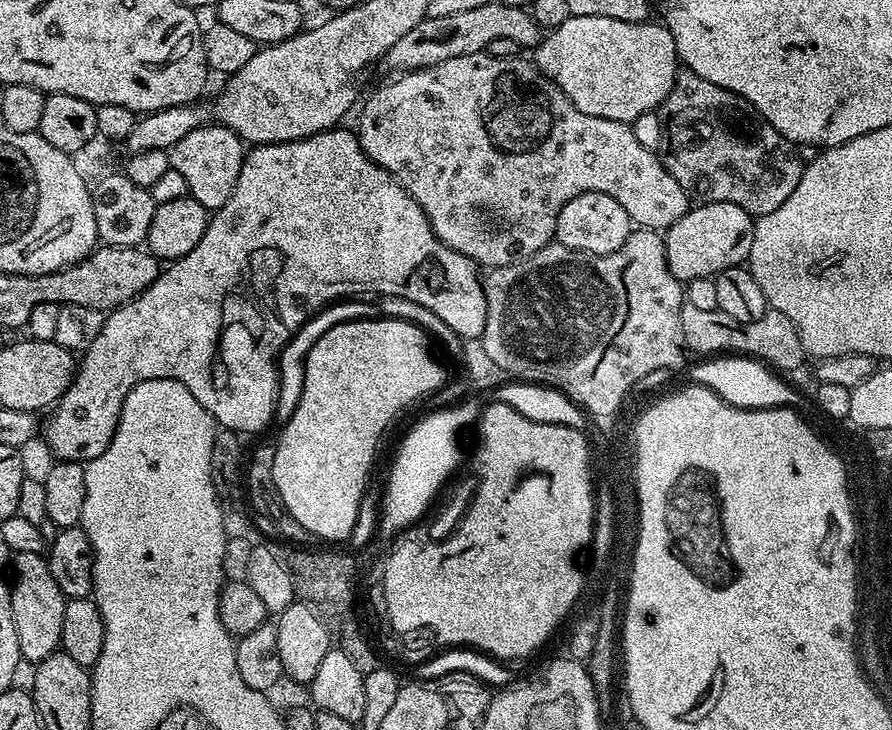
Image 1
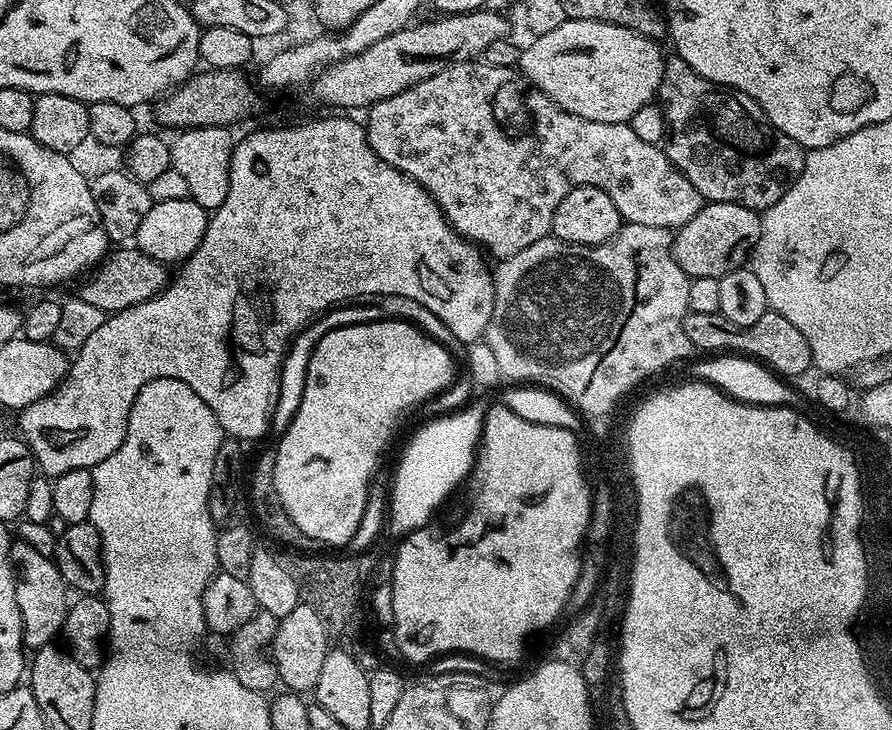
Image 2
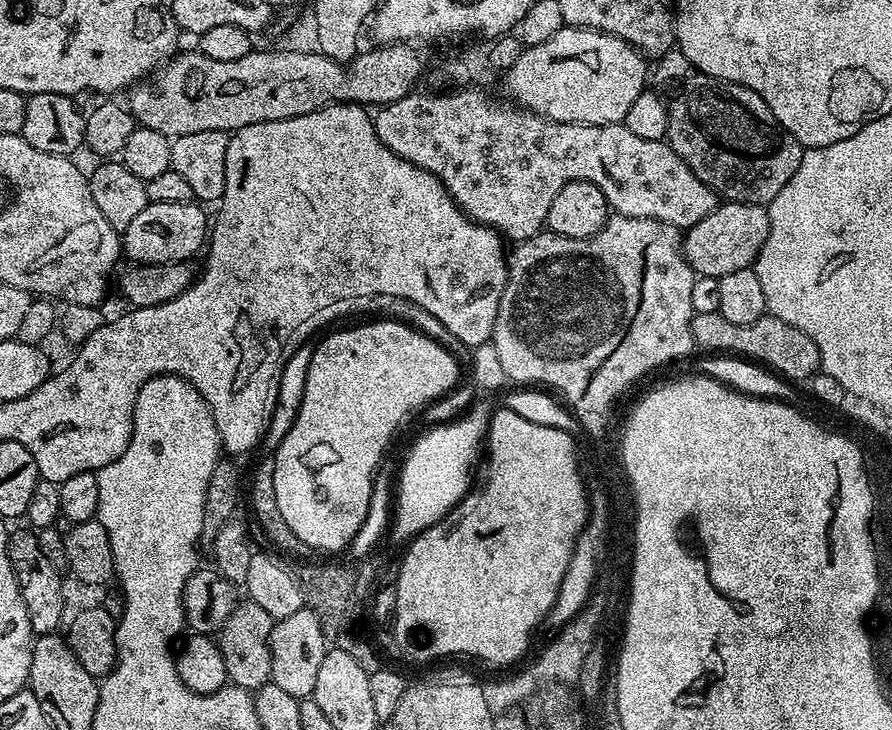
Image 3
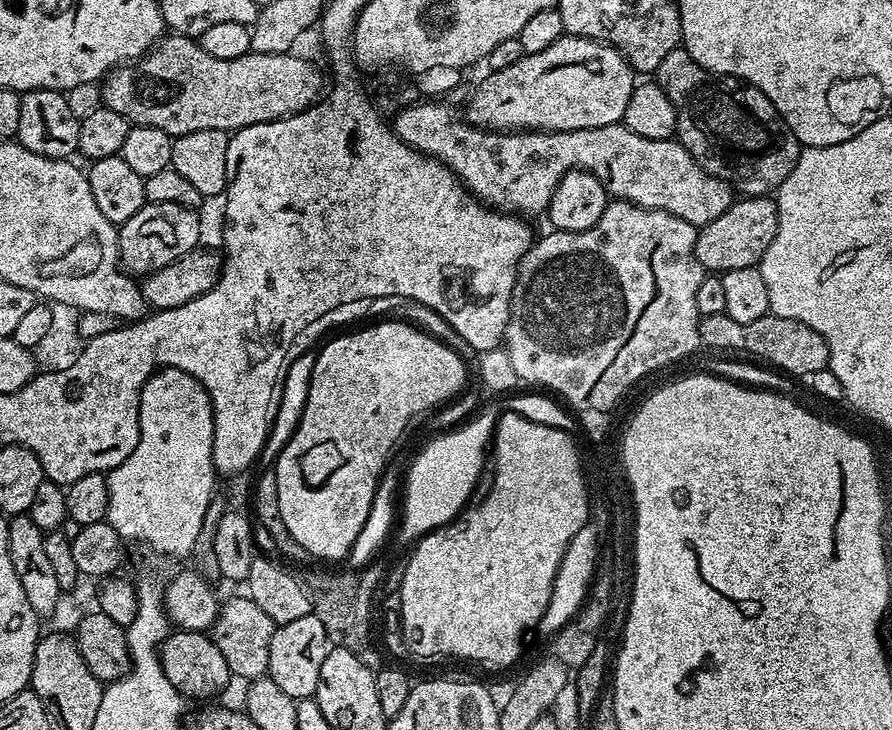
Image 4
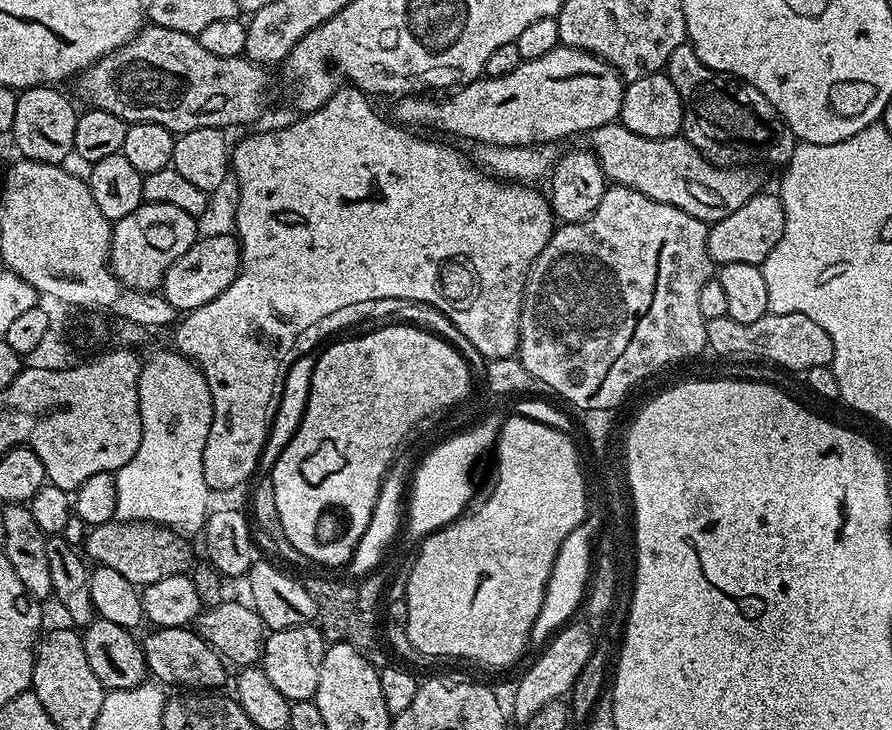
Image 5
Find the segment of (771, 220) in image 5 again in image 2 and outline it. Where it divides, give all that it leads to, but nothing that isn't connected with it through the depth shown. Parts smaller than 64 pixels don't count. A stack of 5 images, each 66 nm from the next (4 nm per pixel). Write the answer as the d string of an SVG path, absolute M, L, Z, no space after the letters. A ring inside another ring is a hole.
M708 202L672 237L672 253L689 278L714 278L725 276L749 263L754 246L760 237L761 213L755 208L738 206L730 202Z

